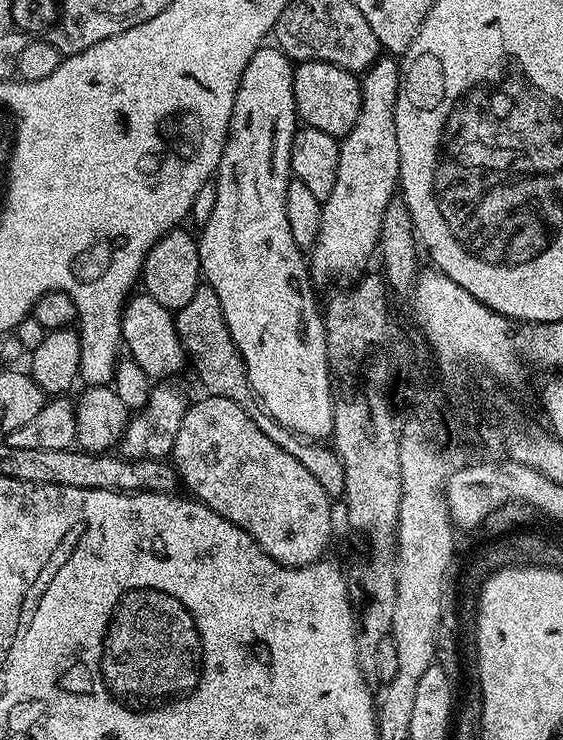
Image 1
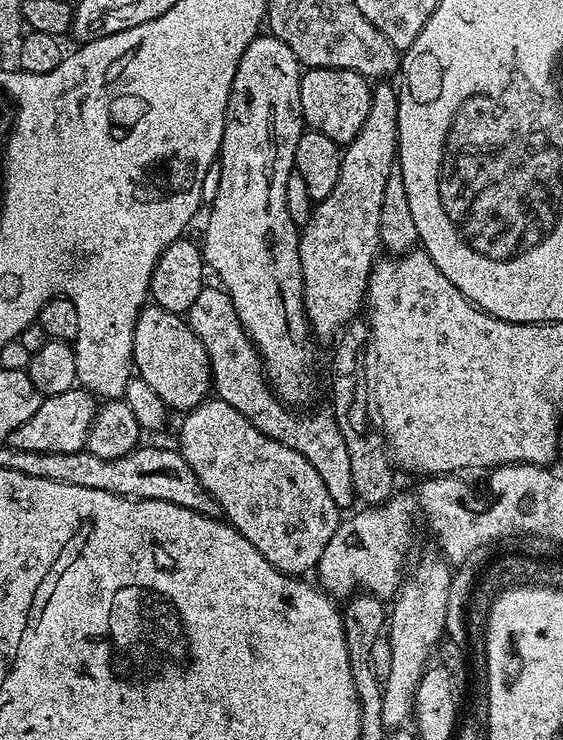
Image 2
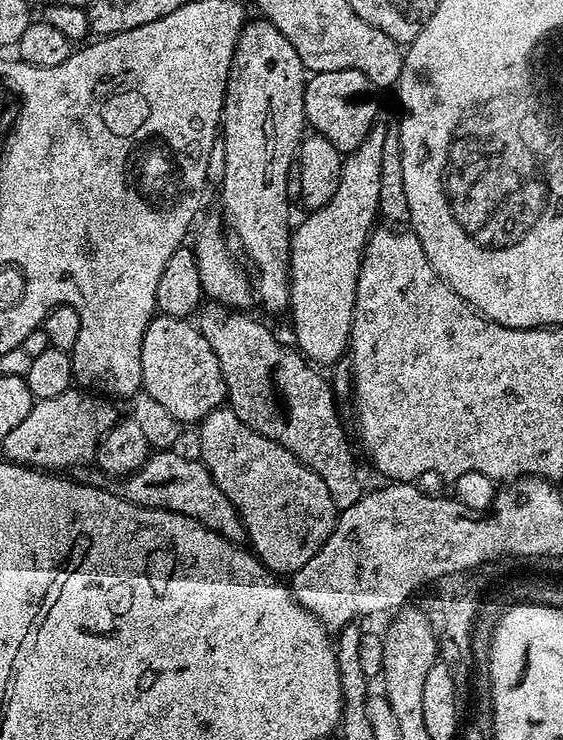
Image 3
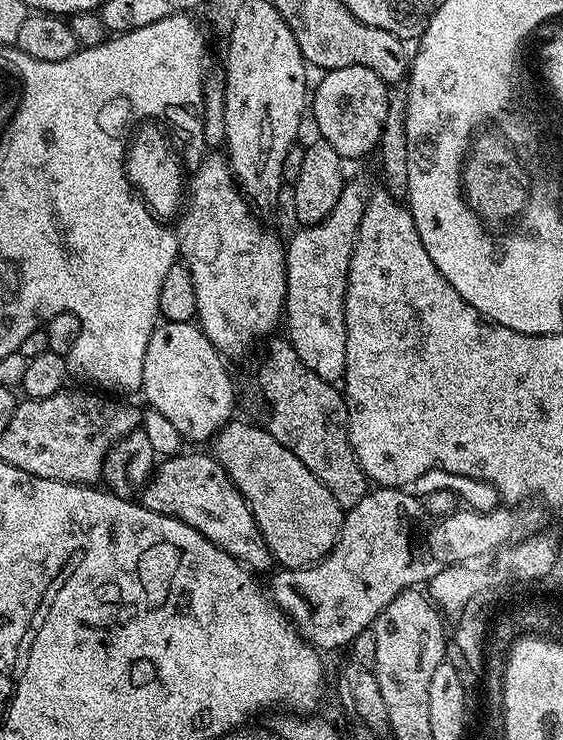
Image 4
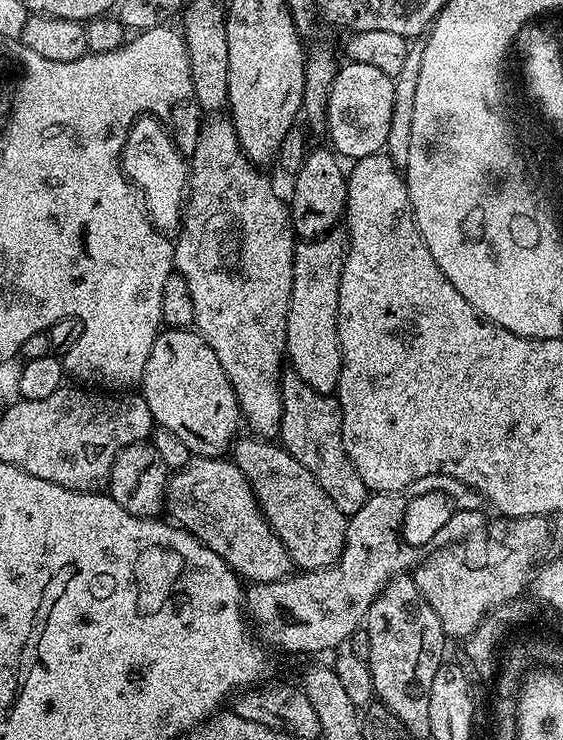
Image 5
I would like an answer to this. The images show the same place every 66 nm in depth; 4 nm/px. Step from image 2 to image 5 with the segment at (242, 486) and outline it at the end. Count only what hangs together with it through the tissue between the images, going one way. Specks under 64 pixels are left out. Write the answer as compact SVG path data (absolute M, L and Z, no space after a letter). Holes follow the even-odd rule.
M248 434L245 440L237 439L230 456L252 483L252 492L260 504L260 509L264 511L268 525L278 534L282 546L286 546L293 565L300 570L315 570L329 568L331 564L335 564L344 552L349 517L344 516L342 510L334 506L334 502L330 502L330 494L326 494L326 490L318 486L314 474L310 474L310 470L306 470L306 466L302 466L302 462L294 459L279 443L268 438L257 438L252 434Z

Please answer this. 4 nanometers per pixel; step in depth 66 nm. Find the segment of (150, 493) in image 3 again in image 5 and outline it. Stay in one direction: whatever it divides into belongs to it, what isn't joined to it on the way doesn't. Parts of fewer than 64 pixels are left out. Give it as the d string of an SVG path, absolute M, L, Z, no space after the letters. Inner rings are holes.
M198 456L189 464L175 469L168 481L166 493L166 512L179 527L185 528L194 538L198 538L222 562L231 566L236 575L252 584L269 584L275 580L282 580L293 571L294 565L286 546L278 538L278 534L268 525L264 511L252 492L252 483L242 474L236 461L219 456Z

